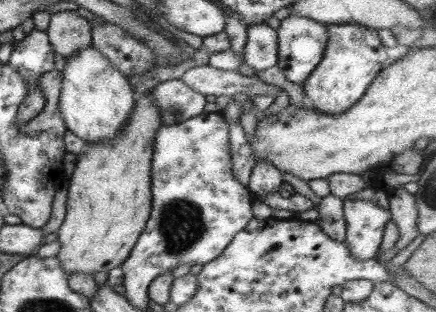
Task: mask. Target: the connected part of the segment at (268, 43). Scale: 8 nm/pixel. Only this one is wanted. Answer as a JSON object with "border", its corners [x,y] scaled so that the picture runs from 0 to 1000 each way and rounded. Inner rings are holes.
{"border":[[[606,74],[573,80],[562,93],[564,128],[557,147],[557,202],[583,231],[635,208],[635,109]]]}

